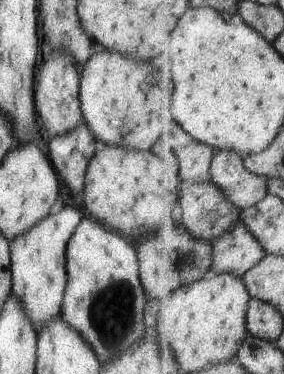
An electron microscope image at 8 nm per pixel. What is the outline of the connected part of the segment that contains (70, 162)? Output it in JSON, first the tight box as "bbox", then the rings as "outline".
{"bbox":[49,122,95,194],"outline":[[[81,122],[49,142],[49,158],[57,176],[63,178],[71,194],[82,194],[83,176],[89,158],[95,154],[95,138]]]}

